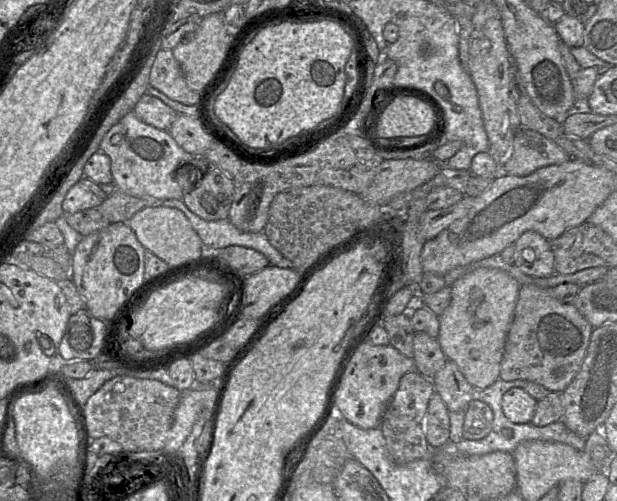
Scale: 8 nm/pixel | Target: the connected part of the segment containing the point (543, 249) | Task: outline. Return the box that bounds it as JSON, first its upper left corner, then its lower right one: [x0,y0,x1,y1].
[514,231,554,277]

